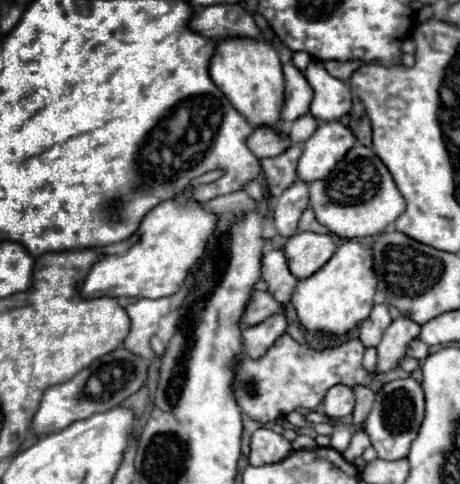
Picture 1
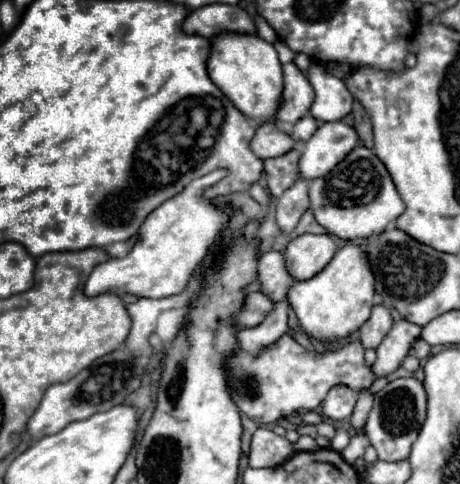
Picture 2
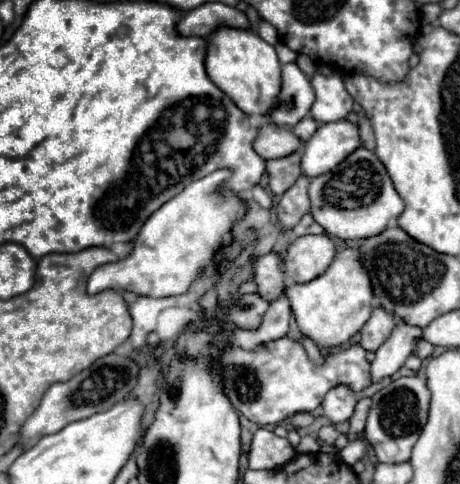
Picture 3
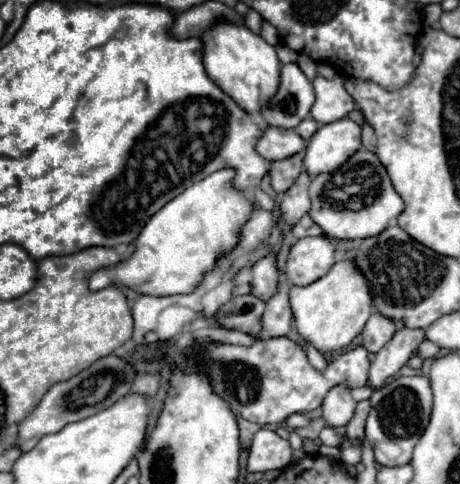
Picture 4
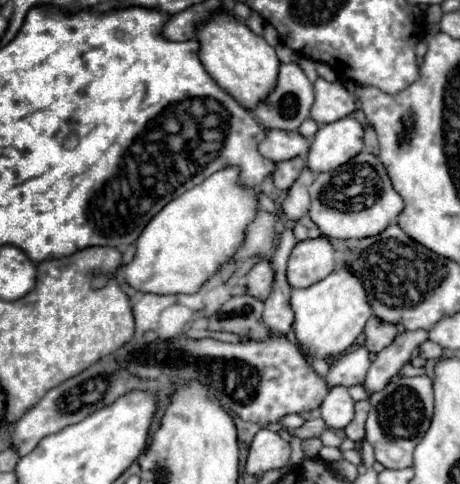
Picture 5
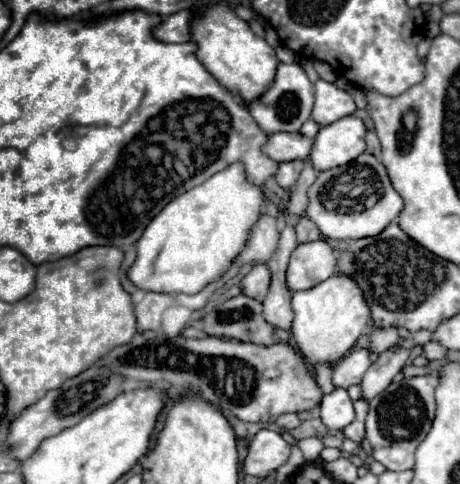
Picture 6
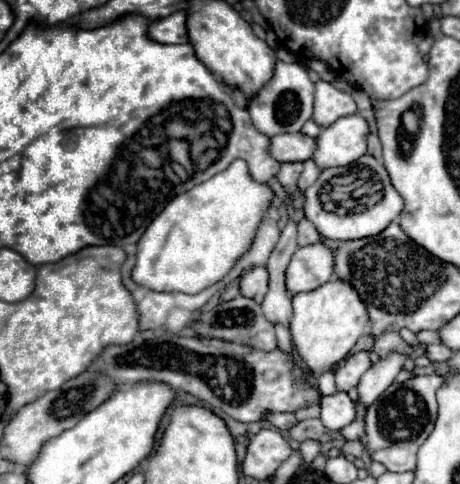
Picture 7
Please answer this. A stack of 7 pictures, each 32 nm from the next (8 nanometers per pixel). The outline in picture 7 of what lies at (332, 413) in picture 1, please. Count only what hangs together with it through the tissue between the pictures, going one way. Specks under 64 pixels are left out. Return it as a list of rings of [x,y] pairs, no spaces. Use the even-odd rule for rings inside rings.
[[[336,392],[332,396],[322,396],[320,420],[328,430],[342,430],[354,420],[354,402],[346,392]]]

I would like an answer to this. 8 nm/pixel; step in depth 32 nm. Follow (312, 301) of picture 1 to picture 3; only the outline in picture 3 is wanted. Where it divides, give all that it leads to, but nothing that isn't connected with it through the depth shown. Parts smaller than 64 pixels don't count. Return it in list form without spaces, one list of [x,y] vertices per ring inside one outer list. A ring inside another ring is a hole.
[[[344,248],[324,274],[308,284],[290,284],[286,290],[298,328],[304,336],[314,340],[318,346],[332,348],[348,342],[372,314],[372,280],[360,264],[360,252],[356,248]]]

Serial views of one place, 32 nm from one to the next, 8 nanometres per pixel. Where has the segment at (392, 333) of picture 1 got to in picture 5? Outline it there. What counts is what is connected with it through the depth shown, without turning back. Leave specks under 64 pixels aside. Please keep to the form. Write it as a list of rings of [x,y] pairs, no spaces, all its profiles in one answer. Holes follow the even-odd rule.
[[[406,330],[398,334],[390,346],[386,346],[382,352],[376,354],[376,360],[368,370],[364,388],[370,394],[380,392],[390,382],[390,378],[394,378],[400,372],[400,368],[412,358],[412,352],[426,340],[428,340],[426,330],[412,330],[412,332]]]

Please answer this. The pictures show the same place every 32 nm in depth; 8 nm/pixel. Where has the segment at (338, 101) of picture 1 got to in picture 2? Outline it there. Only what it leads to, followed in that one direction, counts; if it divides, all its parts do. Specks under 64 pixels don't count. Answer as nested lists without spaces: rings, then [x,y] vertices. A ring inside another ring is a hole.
[[[312,64],[308,70],[308,80],[316,92],[310,114],[318,122],[342,120],[352,110],[352,94],[348,92],[344,80],[328,74],[322,64]]]

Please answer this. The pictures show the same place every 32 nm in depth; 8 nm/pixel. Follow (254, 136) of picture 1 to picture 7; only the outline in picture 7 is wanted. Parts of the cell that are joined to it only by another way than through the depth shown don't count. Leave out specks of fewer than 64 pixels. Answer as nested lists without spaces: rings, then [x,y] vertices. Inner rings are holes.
[[[304,134],[272,136],[268,152],[278,162],[304,162],[310,160],[316,150],[316,140]]]

